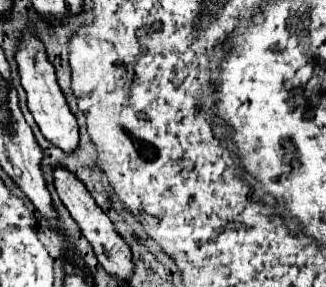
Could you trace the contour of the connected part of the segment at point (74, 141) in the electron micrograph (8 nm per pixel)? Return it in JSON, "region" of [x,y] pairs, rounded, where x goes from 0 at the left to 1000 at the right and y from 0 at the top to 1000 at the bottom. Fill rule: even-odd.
{"region":[[[86,98],[61,139],[61,160],[49,174],[49,216],[55,216],[67,307],[86,328],[86,376],[92,376],[123,460],[135,467],[141,488],[153,488],[160,502],[172,502],[178,516],[190,516],[215,537],[215,523],[227,523],[227,509],[239,509],[239,432],[202,362],[202,341],[196,341],[178,286],[172,286],[166,230],[153,223],[153,209],[141,195],[135,153],[110,132],[98,98]]]}

